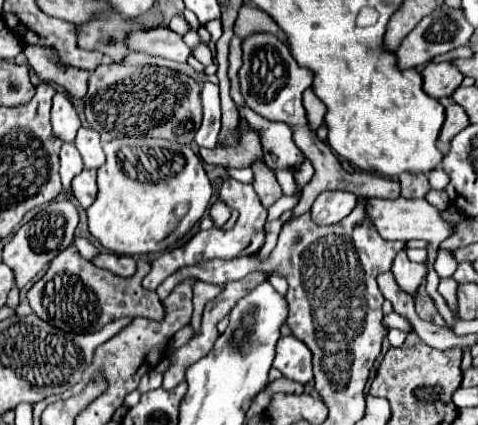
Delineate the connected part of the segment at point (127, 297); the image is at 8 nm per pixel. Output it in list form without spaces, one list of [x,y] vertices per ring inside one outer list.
[[[69,246],[51,260],[45,276],[39,282],[35,282],[27,292],[27,300],[39,318],[67,332],[95,332],[105,324],[113,322],[115,318],[125,316],[145,316],[161,320],[161,300],[155,298],[155,292],[145,290],[141,286],[141,280],[145,278],[149,268],[149,262],[139,260],[137,274],[133,274],[131,278],[115,278],[115,274],[111,274],[109,270],[101,270],[93,262],[81,258],[75,246]]]

